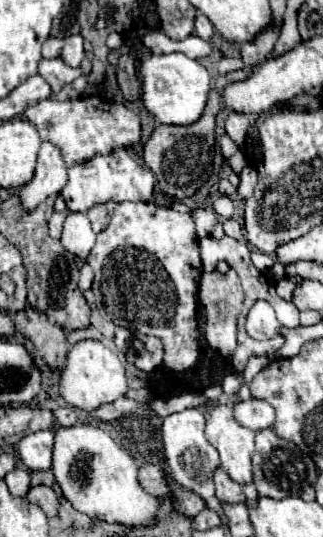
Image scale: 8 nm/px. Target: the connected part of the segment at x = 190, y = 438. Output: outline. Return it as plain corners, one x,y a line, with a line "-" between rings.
185,409
181,413
173,413
173,415
165,417
163,427
161,427
163,445
165,445
165,459
171,469
173,479
181,487
201,495
213,511
223,515
219,499
215,497
215,485
213,485
213,471
219,467
219,455
217,455
217,449
205,439
203,429
205,429
205,417
197,409

